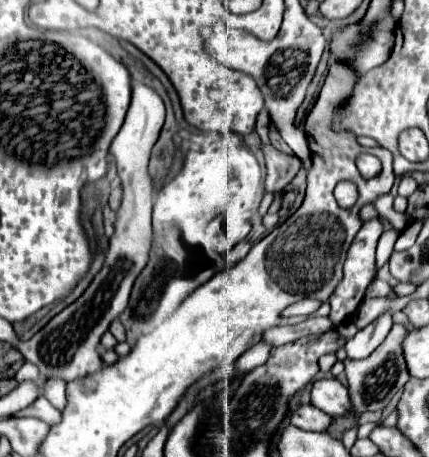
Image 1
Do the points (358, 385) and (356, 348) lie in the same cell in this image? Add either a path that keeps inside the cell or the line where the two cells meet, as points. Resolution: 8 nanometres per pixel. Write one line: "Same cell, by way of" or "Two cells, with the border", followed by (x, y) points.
Two cells, with the border (347, 357), (359, 360), (366, 359), (369, 355), (372, 355), (373, 351), (377, 350), (377, 347), (385, 341), (394, 324)

